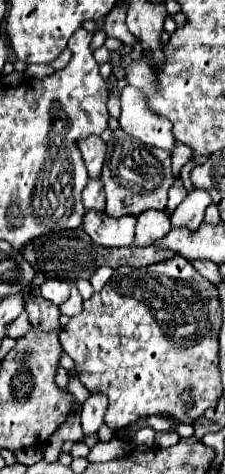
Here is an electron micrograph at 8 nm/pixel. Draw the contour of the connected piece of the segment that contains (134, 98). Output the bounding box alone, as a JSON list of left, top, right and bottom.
[119,85,175,151]

